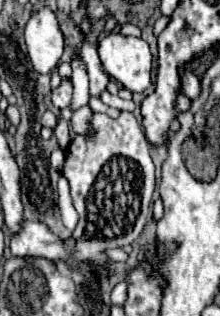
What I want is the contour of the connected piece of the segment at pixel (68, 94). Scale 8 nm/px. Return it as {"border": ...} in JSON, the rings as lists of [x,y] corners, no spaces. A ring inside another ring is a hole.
{"border":[[[62,79],[60,87],[56,87],[52,91],[52,105],[56,109],[64,109],[70,105],[70,99],[72,99],[72,81],[70,79]]]}

